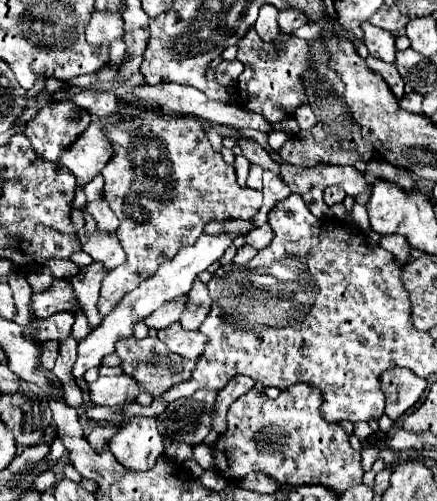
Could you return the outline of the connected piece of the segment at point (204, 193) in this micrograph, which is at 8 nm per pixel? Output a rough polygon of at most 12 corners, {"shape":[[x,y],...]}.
{"shape":[[195,116],[107,124],[103,198],[127,262],[107,316],[209,220],[249,220],[259,190]]}

